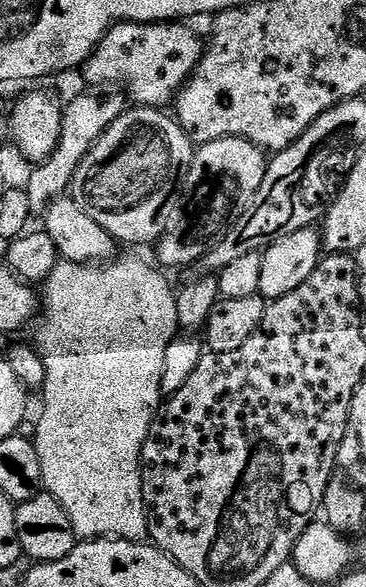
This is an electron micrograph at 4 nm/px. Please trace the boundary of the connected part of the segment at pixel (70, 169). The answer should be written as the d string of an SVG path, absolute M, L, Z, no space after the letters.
M78 96L62 110L62 129L60 130L60 142L56 150L47 160L35 163L30 172L30 210L34 214L45 213L46 209L54 203L56 198L67 195L70 180L76 174L76 170L82 166L84 158L91 152L94 145L103 139L110 123L120 114L110 100L101 100L98 96Z

